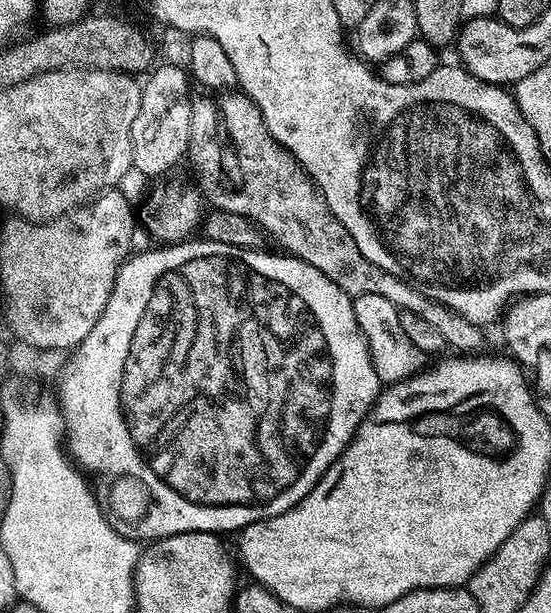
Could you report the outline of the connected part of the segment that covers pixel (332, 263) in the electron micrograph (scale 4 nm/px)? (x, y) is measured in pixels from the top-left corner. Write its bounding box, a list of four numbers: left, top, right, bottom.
[188,92,483,352]

